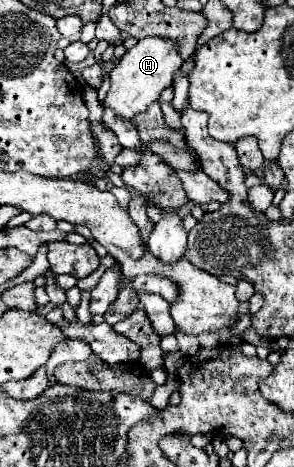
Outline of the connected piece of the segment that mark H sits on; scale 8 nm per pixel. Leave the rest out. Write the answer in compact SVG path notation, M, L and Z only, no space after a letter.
M156 37L140 39L132 49L124 53L124 57L110 73L110 91L104 99L104 105L116 109L116 113L120 113L124 119L132 119L132 115L148 109L148 105L154 103L166 87L172 85L172 77L182 67L182 63L184 59L178 53L176 41Z

